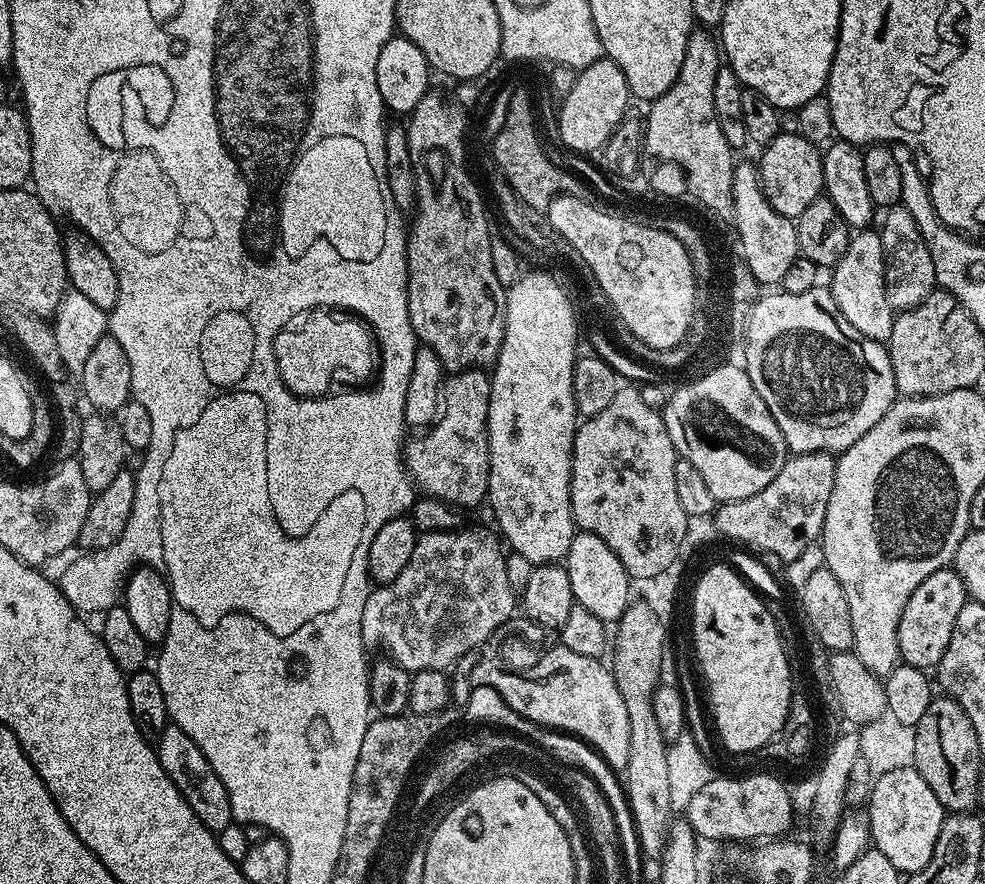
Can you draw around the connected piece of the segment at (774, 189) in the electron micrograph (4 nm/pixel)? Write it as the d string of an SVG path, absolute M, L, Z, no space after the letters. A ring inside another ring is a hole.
M781 132L774 142L763 145L758 159L760 185L764 196L778 214L794 218L824 192L824 157L817 145L799 134Z

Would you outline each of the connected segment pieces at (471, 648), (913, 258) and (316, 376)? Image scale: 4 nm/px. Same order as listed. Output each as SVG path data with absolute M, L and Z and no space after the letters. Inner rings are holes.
M465 527L463 530L453 530L451 532L425 532L417 539L414 546L414 554L410 554L410 562L402 566L402 574L394 578L389 584L381 584L373 587L366 598L366 606L362 610L362 638L364 639L365 649L385 648L387 659L392 660L398 666L402 666L409 672L421 672L422 670L448 670L458 663L468 652L474 652L480 645L485 644L506 621L513 619L515 610L518 608L518 596L512 593L512 580L508 577L508 568L504 565L504 552L501 541L495 535L491 536L488 532L479 532L476 528Z
M903 202L889 207L883 214L885 214L884 221L878 225L878 231L884 251L886 298L890 307L897 313L909 312L937 287L934 258L930 258L930 246L926 246L926 238L922 238L922 230L918 230L918 222L914 222L914 214L906 210Z
M324 308L309 311L304 322L291 330L277 332L274 342L276 368L283 384L296 396L316 399L325 395L335 378L354 382L356 386L367 383L376 368L375 337L363 319L338 310L332 313Z

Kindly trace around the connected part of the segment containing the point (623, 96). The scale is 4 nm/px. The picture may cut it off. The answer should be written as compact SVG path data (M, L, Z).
M601 58L579 69L570 94L558 104L561 142L572 152L599 153L617 126L629 115L628 100L630 93L626 74L622 74L622 70L612 60Z

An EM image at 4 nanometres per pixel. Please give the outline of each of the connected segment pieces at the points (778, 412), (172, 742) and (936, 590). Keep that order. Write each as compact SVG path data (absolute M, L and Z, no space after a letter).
M817 286L806 290L806 294L790 294L783 290L773 292L776 292L773 296L768 296L768 294L761 295L760 299L752 306L748 328L745 329L742 337L742 344L744 344L742 367L748 373L750 382L754 382L754 390L758 390L758 394L762 394L762 402L766 402L770 414L774 414L774 422L778 422L778 430L782 430L782 438L786 438L789 449L793 453L842 453L850 446L854 446L854 442L858 442L858 438L862 438L862 434L866 434L866 430L870 430L870 426L874 426L880 421L886 414L886 410L890 410L890 406L896 403L898 399L896 383L894 382L894 370L890 366L887 347L881 341L866 338L866 334L859 332L842 315L842 310L838 310L838 302L834 302L832 293L827 287Z
M169 723L155 741L154 747L156 757L162 762L162 770L166 770L170 782L178 786L190 810L198 814L198 822L202 822L202 826L206 826L213 834L218 834L234 823L230 798L226 794L226 786L222 786L222 778L214 774L210 762L206 762L206 754L202 754L198 742L194 742L194 738L186 734L186 730L182 730L177 724Z
M955 567L934 570L934 574L930 574L930 578L926 578L926 582L922 582L922 586L910 594L906 610L902 610L902 618L898 622L901 661L915 668L935 669L942 654L946 654L946 646L950 646L950 634L954 634L954 622L958 622L958 613L969 600L966 586Z

